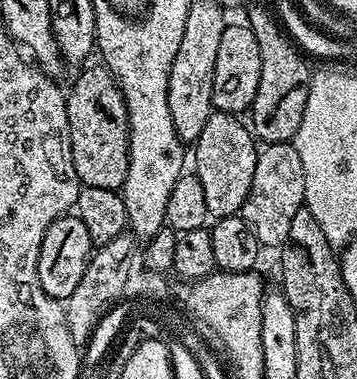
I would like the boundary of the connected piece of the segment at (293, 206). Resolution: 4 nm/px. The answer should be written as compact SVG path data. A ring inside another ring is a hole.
M295 144L264 145L257 155L254 179L238 216L254 231L260 246L283 246L290 235L294 214L304 208L305 191L306 175L302 175L302 159L298 159Z

